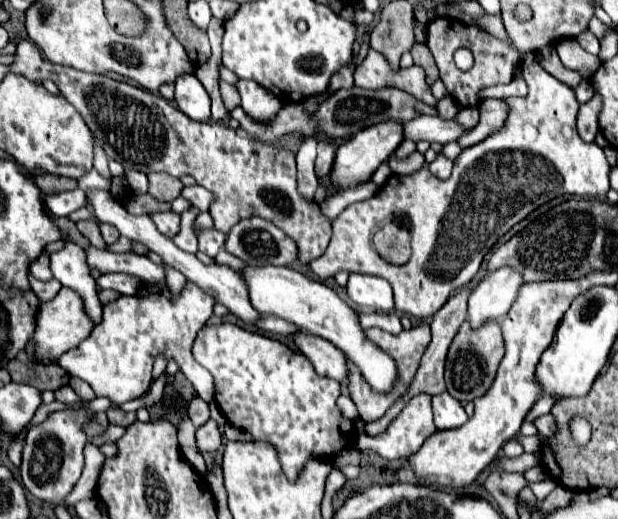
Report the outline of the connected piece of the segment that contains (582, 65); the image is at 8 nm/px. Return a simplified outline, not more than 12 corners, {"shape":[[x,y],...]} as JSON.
{"shape":[[577,41],[557,45],[567,69],[591,77],[601,59],[581,49]]}

